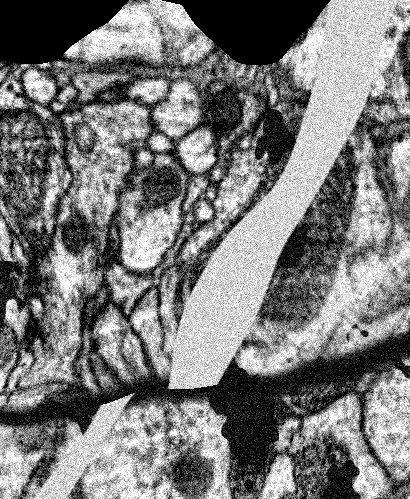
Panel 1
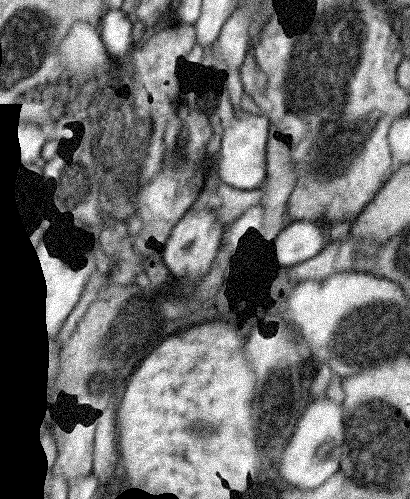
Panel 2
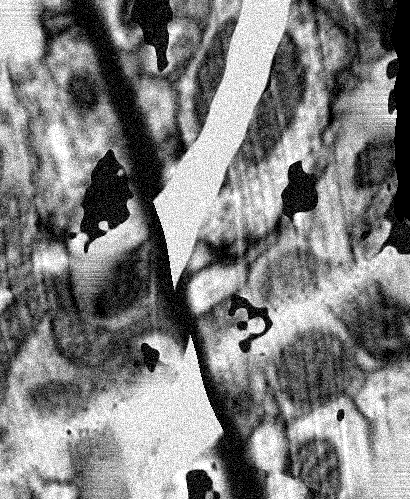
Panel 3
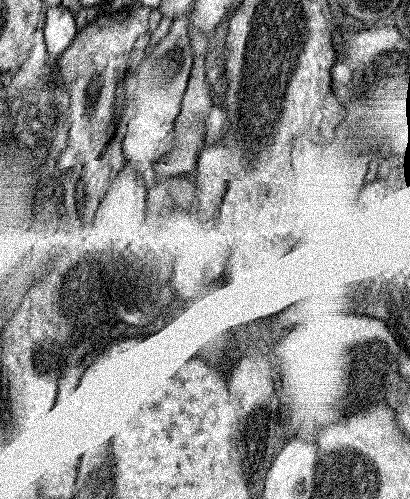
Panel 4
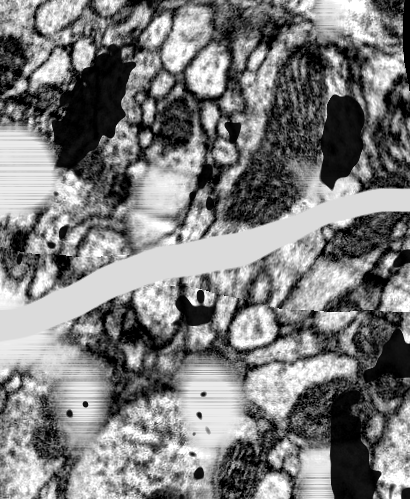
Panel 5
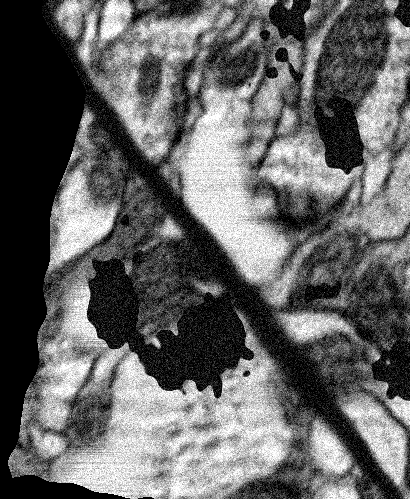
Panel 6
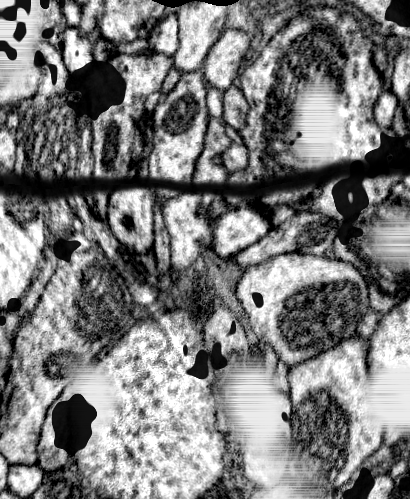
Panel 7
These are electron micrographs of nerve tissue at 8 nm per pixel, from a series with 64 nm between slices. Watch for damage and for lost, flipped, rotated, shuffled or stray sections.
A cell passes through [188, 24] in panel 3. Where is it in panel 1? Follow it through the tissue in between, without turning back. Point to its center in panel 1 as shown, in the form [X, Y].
[198, 151]

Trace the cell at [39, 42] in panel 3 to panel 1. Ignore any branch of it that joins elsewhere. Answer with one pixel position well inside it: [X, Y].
[39, 84]

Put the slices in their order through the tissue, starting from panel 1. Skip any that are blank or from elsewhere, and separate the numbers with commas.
1, 5, 2, 7, 4, 6, 3

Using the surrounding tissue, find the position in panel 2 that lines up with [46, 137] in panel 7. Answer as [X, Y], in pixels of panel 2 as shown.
[118, 121]

